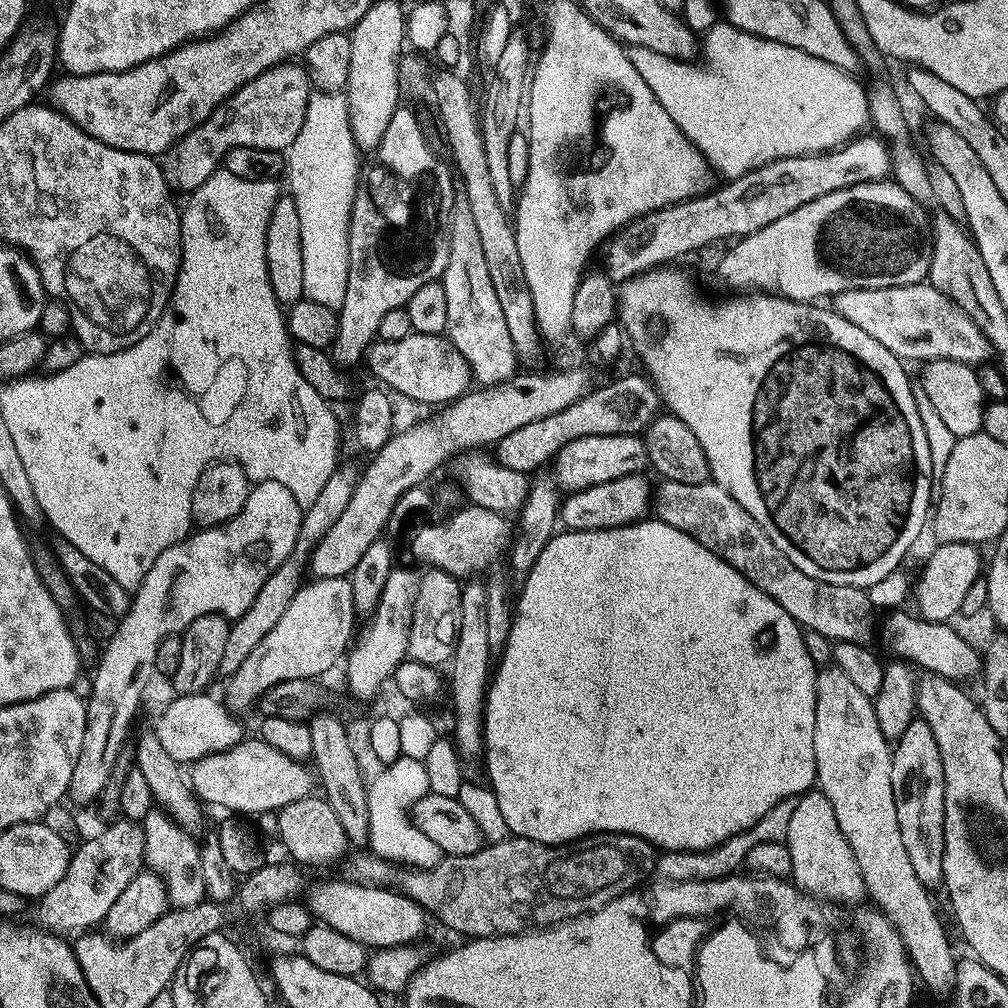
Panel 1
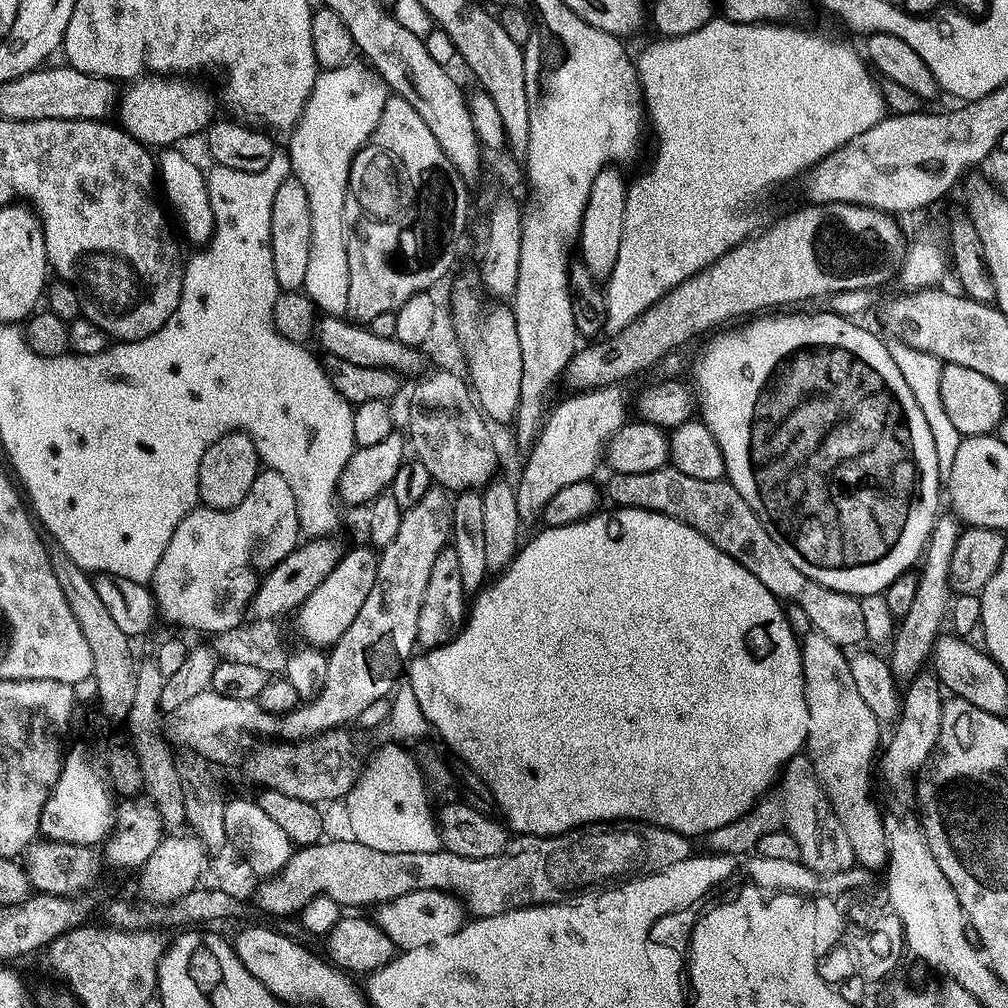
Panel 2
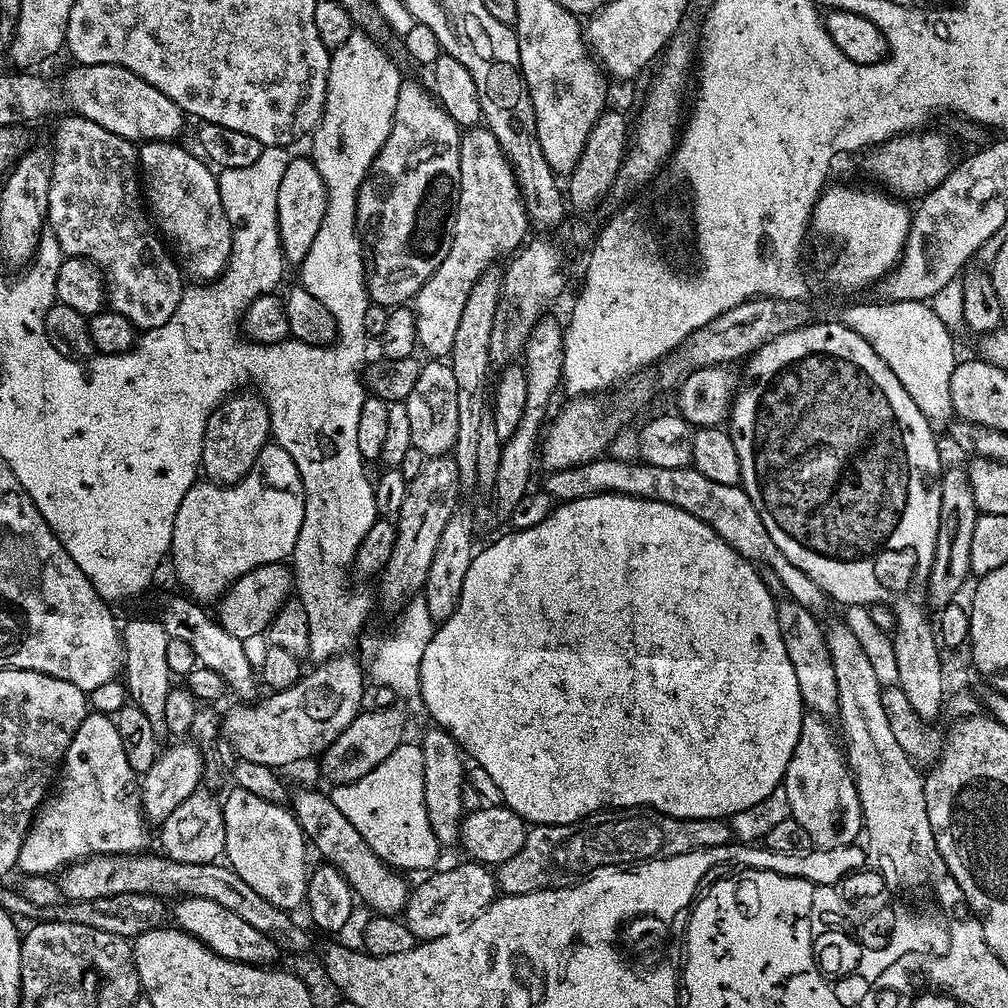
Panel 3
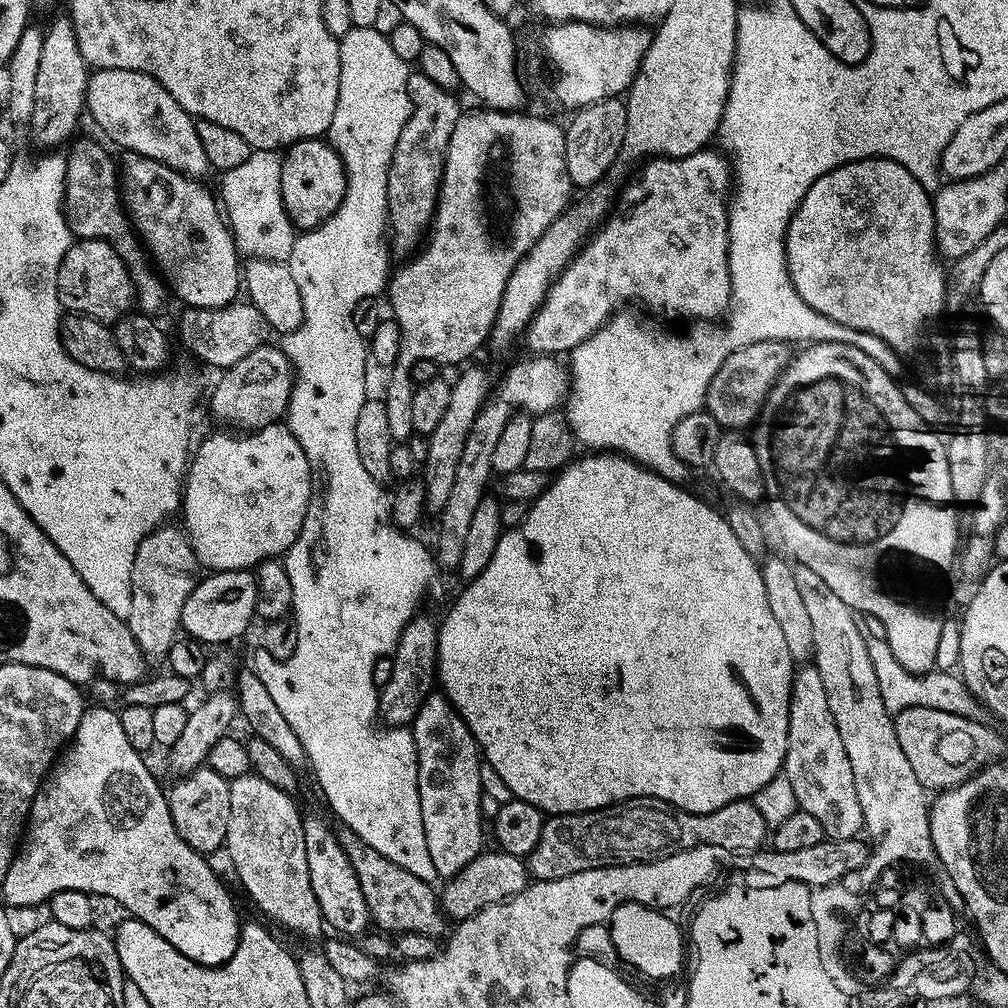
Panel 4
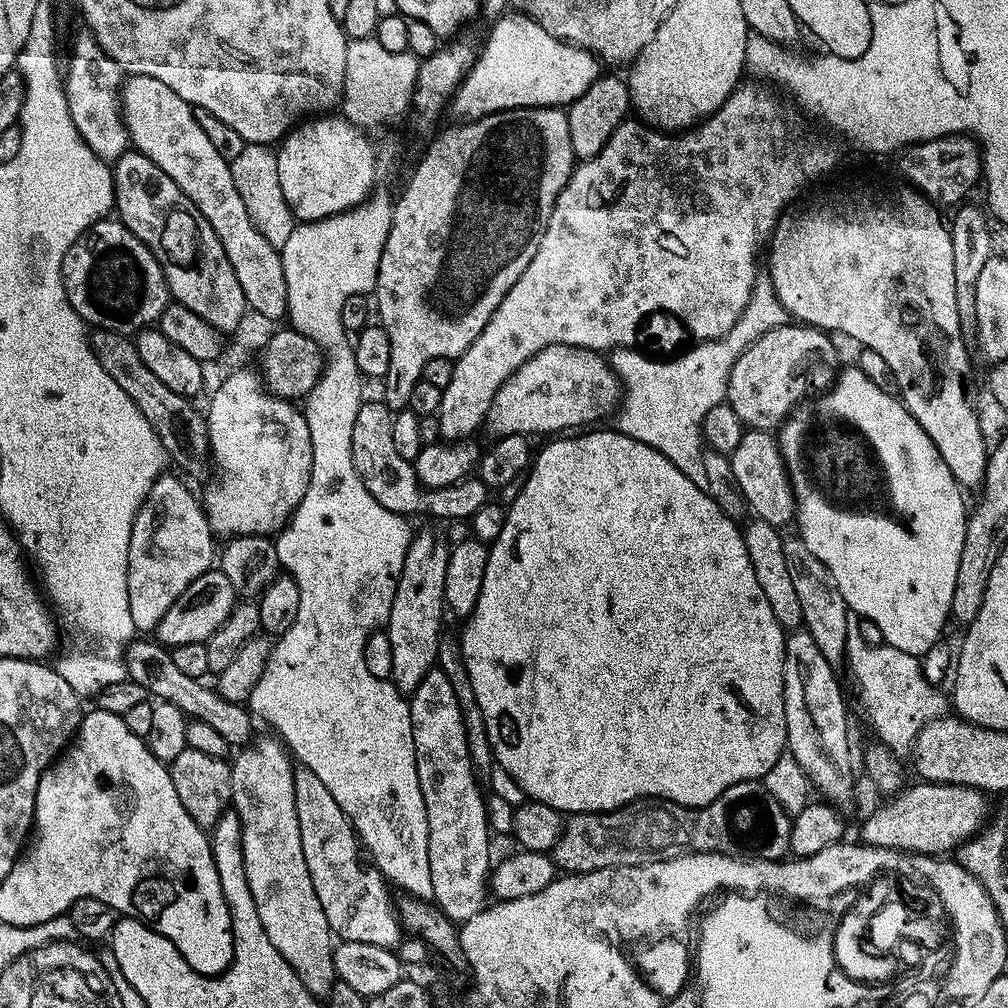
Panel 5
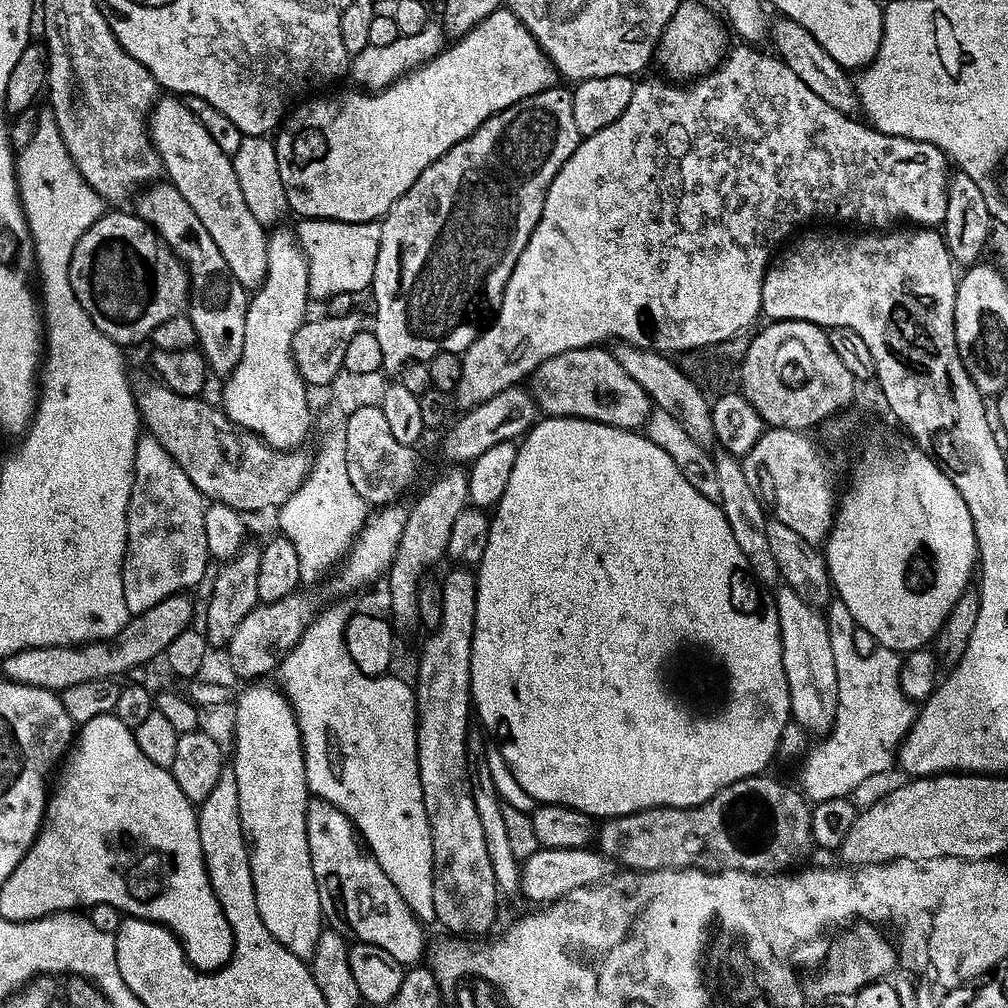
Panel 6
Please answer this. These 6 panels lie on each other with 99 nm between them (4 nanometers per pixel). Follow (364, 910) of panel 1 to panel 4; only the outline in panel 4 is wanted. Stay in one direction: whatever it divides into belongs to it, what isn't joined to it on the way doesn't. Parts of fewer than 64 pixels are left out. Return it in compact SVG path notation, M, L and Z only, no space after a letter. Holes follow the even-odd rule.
M499 850L481 851L456 876L447 881L448 884L439 893L440 907L444 909L445 917L449 921L459 922L467 916L481 912L486 906L508 900L511 896L527 888L530 883L528 865L523 859L514 854L506 854Z

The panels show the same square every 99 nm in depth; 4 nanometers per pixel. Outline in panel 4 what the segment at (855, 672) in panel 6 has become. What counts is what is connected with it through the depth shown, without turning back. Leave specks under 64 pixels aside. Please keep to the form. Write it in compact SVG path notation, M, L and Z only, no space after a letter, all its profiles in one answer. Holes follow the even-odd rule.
M879 635L867 637L870 661L873 662L874 673L877 674L878 687L884 696L885 706L890 713L901 712L906 707L934 707L935 710L949 711L950 714L961 715L962 718L983 721L986 716L972 691L964 685L963 679L955 671L942 672L933 670L917 674L906 670L898 658L894 658L894 650Z

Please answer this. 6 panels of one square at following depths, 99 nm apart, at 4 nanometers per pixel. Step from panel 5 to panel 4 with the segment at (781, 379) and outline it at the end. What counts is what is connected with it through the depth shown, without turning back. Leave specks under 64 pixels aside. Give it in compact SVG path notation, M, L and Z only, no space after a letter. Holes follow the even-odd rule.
M770 341L754 342L726 358L708 386L706 399L706 410L717 420L721 429L744 430L755 421L769 388L776 383L782 371L779 350Z

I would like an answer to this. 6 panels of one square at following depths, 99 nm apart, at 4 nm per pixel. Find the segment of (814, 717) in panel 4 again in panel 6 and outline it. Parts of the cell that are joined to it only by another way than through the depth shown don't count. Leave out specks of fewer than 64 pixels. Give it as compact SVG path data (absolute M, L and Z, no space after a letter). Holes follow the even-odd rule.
M787 586L775 589L774 603L778 614L782 662L792 703L791 719L804 727L805 733L823 737L831 732L838 702L838 674L834 662L832 635L828 632L825 613L812 607L795 590Z

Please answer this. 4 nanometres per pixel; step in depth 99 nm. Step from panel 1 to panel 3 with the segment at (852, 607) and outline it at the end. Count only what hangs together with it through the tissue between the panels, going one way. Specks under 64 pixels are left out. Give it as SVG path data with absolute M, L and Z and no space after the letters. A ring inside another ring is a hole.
M597 458L572 468L549 471L544 477L542 490L550 494L556 502L613 492L619 496L657 500L670 506L678 506L678 510L686 510L686 514L694 514L694 518L706 522L706 526L713 528L739 556L746 557L755 565L766 563L770 566L782 580L787 599L813 610L819 610L826 603L823 590L806 573L798 570L798 566L794 566L794 562L790 562L790 558L786 558L786 554L782 554L778 546L774 546L774 538L770 538L766 525L762 522L762 514L754 510L754 502L750 502L740 484L722 486L722 482L706 478L706 474L691 466L654 466L615 458Z

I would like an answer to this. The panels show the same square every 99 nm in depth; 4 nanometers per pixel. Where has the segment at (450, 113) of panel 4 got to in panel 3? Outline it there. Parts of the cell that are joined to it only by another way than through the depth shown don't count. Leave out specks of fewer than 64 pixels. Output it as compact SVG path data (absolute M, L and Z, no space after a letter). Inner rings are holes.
M405 79L398 90L389 136L357 190L356 223L376 235L367 273L369 301L383 306L404 306L422 290L450 252L460 192L459 148L462 128L427 87Z

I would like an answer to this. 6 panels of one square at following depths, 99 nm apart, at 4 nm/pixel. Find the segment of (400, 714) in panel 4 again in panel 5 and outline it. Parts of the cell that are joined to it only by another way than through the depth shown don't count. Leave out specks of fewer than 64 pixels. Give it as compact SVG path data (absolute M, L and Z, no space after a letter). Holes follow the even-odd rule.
M417 531L410 542L410 550L406 552L406 562L400 571L398 586L394 590L394 606L390 606L386 625L386 633L393 654L393 670L390 679L396 685L396 689L405 694L412 693L418 686L418 682L422 682L422 678L426 678L426 674L437 667L436 655L442 631L440 619L446 616L444 587L446 586L446 562L449 551L449 541L444 541L442 537L435 536L432 532Z

